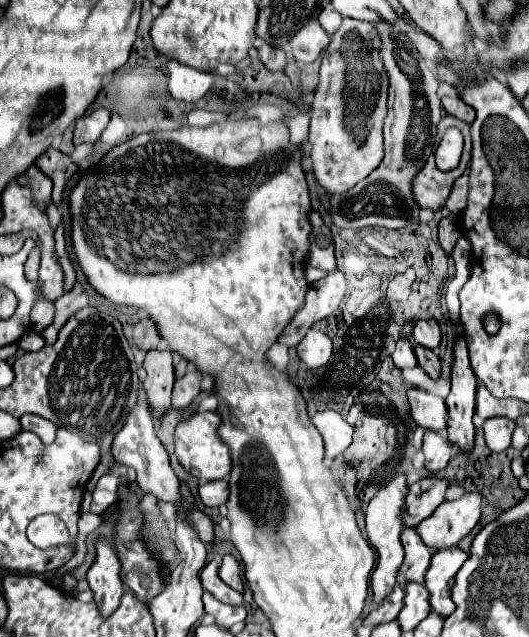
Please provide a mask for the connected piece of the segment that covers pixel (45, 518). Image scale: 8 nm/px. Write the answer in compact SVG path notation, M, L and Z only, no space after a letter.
M50 514L36 516L28 526L28 540L38 548L68 544L70 538L62 526L64 524L60 522L58 516L50 516Z

